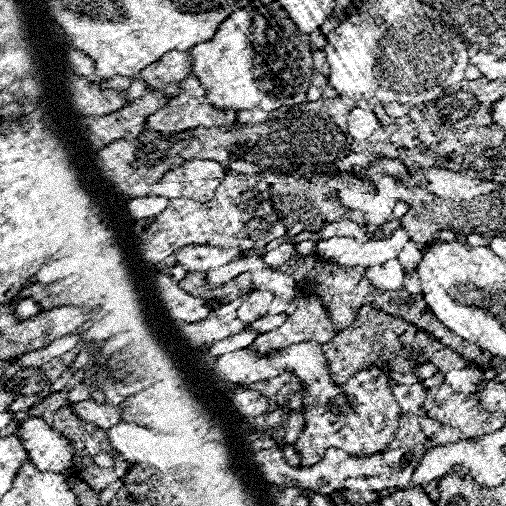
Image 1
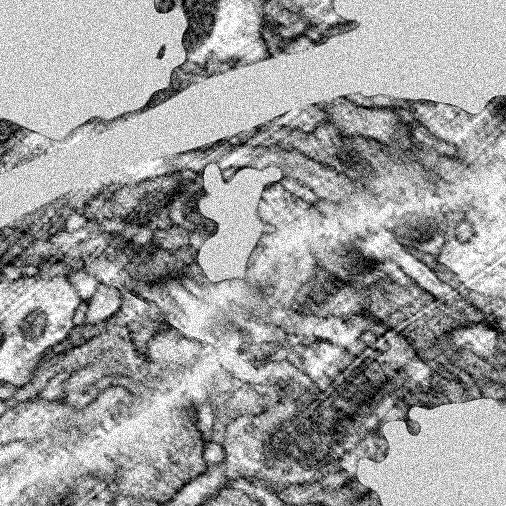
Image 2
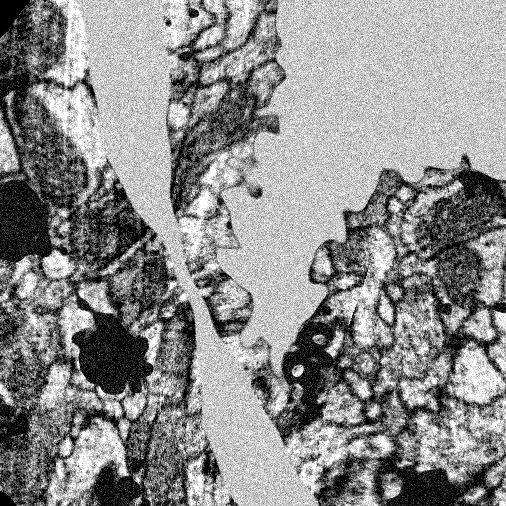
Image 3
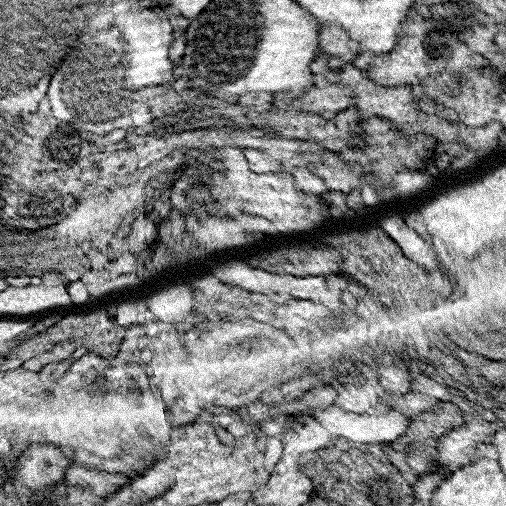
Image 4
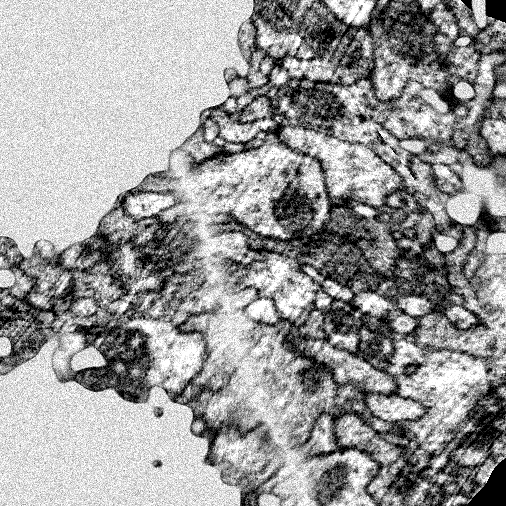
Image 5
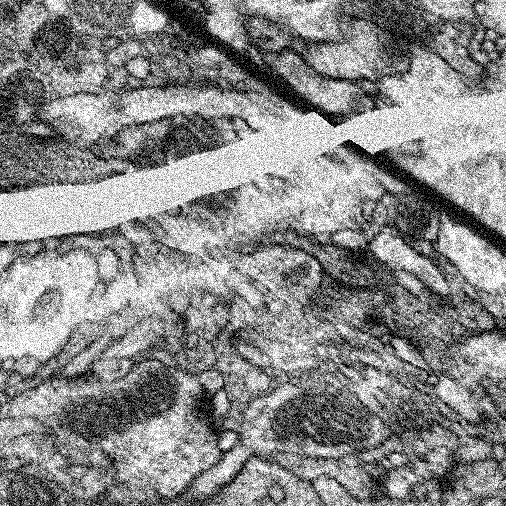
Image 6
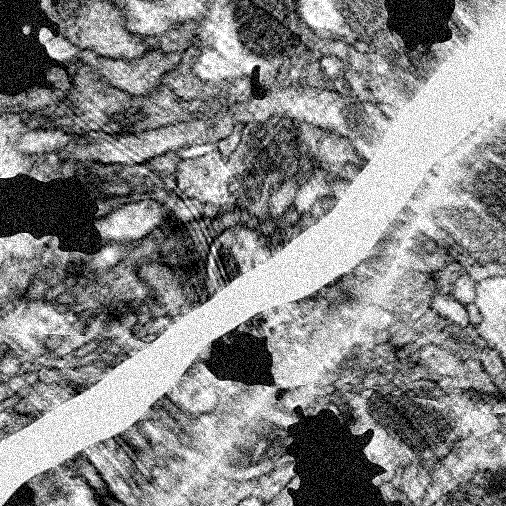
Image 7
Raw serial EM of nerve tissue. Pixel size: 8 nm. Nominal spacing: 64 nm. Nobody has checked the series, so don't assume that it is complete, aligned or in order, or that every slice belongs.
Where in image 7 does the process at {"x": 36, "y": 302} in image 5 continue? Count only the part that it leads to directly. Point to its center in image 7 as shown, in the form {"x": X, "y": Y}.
{"x": 341, "y": 49}

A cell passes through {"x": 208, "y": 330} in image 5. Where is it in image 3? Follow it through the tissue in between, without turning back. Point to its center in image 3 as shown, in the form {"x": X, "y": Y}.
{"x": 184, "y": 110}

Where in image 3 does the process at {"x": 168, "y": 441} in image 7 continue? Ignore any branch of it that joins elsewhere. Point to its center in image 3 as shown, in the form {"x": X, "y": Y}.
{"x": 480, "y": 327}

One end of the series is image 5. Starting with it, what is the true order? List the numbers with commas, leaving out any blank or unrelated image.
5, 7, 6, 2, 4, 1, 3

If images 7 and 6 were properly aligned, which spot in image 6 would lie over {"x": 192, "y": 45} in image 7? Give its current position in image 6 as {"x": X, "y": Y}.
{"x": 249, "y": 45}

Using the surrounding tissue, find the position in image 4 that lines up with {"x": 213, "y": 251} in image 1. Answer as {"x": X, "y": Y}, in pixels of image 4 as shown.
{"x": 231, "y": 220}

